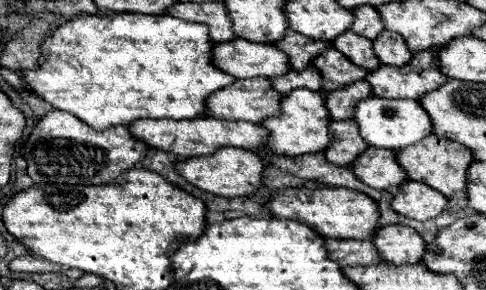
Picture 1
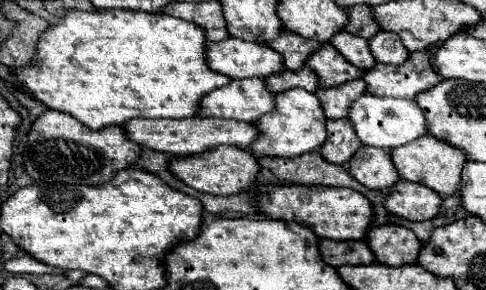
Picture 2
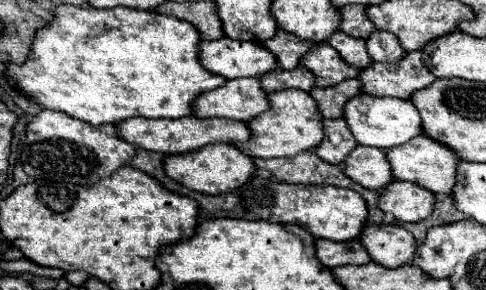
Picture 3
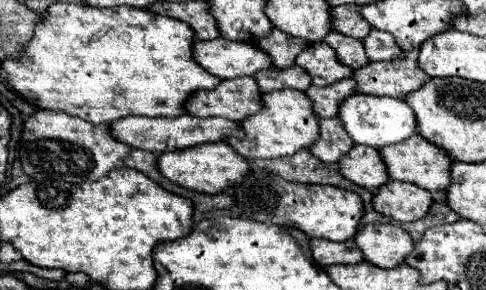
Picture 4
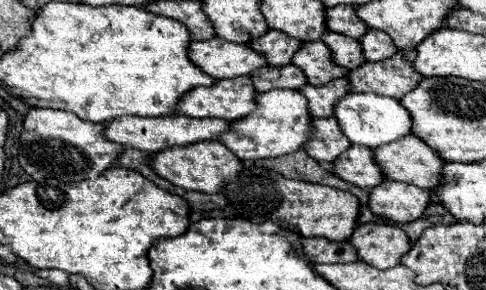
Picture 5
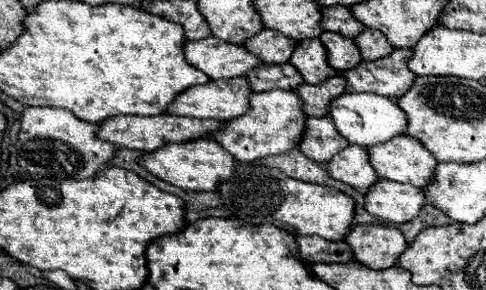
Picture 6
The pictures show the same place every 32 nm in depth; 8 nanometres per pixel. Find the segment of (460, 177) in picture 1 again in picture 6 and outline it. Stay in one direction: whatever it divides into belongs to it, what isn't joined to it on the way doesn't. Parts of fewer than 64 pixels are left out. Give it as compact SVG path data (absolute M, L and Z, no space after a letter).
M408 134L396 136L386 144L376 144L368 148L368 154L380 178L418 188L424 188L424 184L432 180L432 168L438 164L428 148L424 148L420 140L412 140Z

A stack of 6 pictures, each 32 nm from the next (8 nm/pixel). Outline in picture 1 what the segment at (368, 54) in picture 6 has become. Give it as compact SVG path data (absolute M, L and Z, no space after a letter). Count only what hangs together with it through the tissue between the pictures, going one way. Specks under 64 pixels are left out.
M384 30L374 40L374 52L382 64L390 64L390 66L404 66L408 64L408 60L412 60L410 48L404 44L402 36L392 30Z

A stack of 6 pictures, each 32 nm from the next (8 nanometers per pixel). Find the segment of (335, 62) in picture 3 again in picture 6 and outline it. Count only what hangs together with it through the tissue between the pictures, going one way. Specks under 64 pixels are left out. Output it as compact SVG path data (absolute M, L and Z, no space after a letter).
M302 40L296 46L290 62L300 70L308 84L322 84L322 80L344 74L328 64L328 52L320 40Z

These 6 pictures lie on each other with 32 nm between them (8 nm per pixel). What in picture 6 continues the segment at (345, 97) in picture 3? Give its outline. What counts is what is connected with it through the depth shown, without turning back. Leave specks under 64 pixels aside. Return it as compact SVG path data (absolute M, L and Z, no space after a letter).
M334 76L316 86L302 84L300 88L296 88L296 94L304 100L304 112L308 116L322 118L328 114L328 104L332 104L336 96L342 96L344 90L346 90L344 76Z

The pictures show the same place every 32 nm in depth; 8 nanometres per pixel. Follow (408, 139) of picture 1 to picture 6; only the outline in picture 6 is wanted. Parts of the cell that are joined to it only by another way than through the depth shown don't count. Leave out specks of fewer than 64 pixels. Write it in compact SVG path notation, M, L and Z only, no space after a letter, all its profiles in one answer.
M342 94L330 104L330 116L338 128L338 132L350 142L360 146L376 146L384 144L400 134L406 134L408 122L404 116L404 110L398 108L398 104L392 98L378 96L378 94Z

